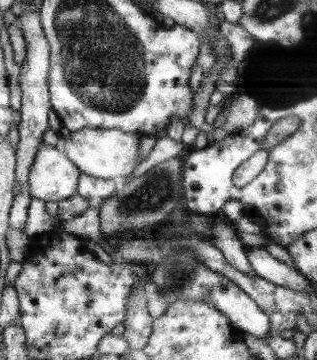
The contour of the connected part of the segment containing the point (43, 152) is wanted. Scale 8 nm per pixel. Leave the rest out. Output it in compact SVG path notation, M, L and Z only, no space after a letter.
M40 142L34 165L28 173L28 186L32 198L42 201L68 199L77 191L78 177L82 171L74 165L65 151Z

